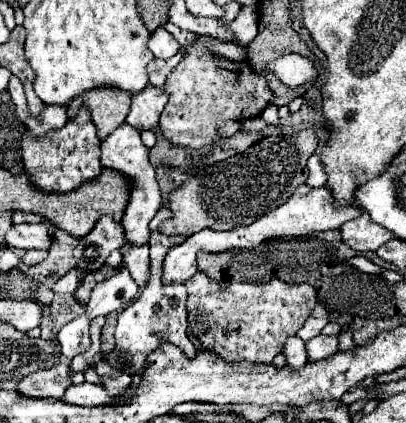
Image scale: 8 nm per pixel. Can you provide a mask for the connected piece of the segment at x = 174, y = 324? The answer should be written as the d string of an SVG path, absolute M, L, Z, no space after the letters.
M160 208L156 212L156 216L150 222L150 280L148 286L144 288L144 292L120 314L118 324L116 324L116 348L110 354L104 354L104 360L110 362L114 368L122 368L118 364L118 352L126 352L126 360L128 360L128 372L136 372L140 374L144 368L148 368L148 354L158 350L162 344L170 342L176 344L188 358L196 356L196 346L190 342L190 338L186 336L186 288L184 284L162 284L162 262L164 256L168 254L168 250L176 244L182 244L184 238L182 236L164 236L158 232L158 224L166 218L170 218L172 212L168 208Z

